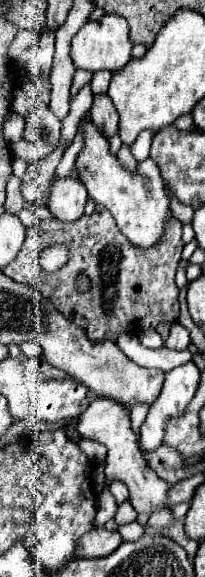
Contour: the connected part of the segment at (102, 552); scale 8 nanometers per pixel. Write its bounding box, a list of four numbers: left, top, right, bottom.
[74,527,122,559]

